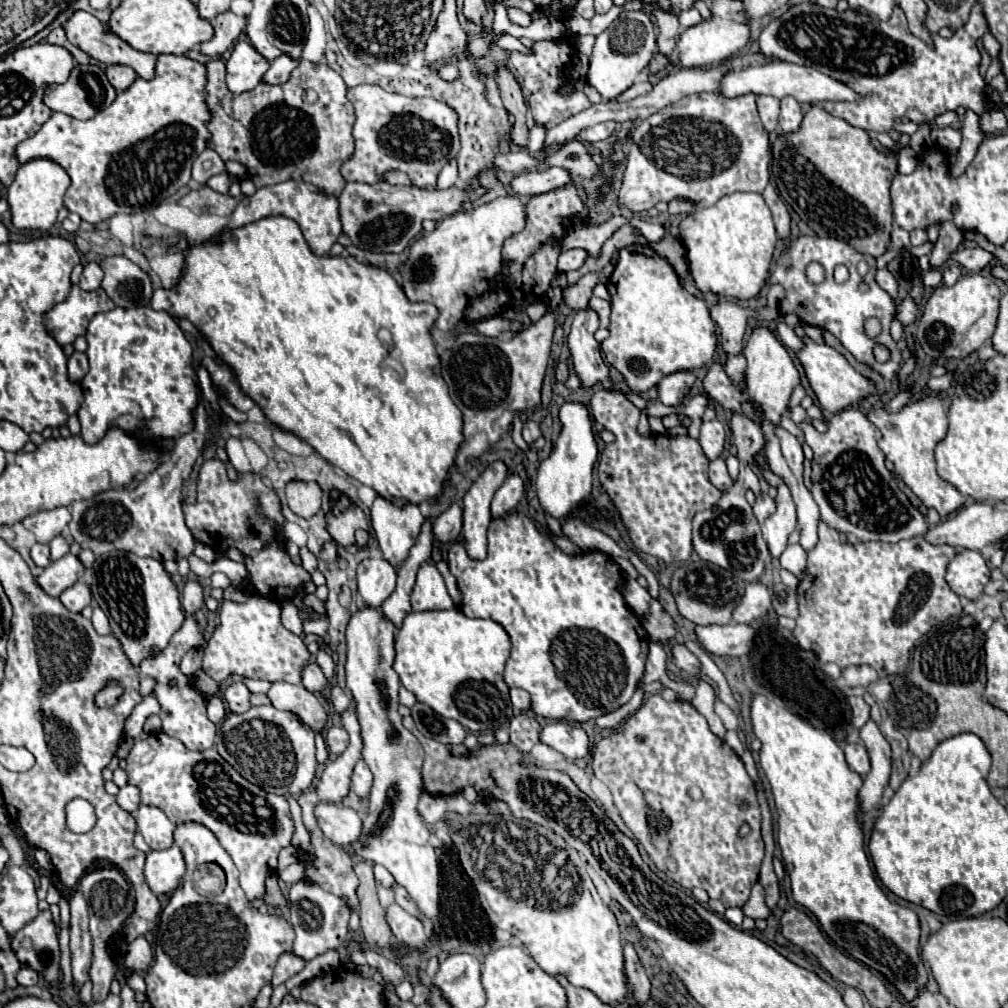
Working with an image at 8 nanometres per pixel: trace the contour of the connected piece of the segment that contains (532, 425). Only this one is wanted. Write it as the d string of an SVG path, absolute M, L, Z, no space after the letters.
M528 420L528 422L524 424L524 430L522 430L522 436L524 436L524 440L526 440L528 444L536 442L536 440L538 440L538 438L542 436L542 432L540 432L540 426L538 426L536 422Z

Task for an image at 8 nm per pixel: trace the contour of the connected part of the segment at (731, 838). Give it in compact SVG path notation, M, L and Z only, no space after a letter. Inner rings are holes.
M652 694L650 698L644 700L644 704L640 706L638 712L634 712L626 722L624 722L624 732L622 732L622 742L600 742L596 748L594 748L594 754L592 754L592 770L594 770L594 776L600 778L608 790L612 792L614 796L614 804L624 820L624 824L630 828L630 832L634 834L634 838L644 846L644 850L648 852L650 860L654 862L654 866L664 872L668 878L672 878L676 884L680 884L682 888L704 888L708 892L710 898L716 898L716 900L722 900L726 908L730 906L738 906L742 908L746 904L746 900L750 898L750 888L758 882L758 872L760 872L760 864L762 864L762 858L764 858L764 842L762 842L762 836L760 836L760 808L758 808L758 800L756 800L756 790L754 790L754 782L752 778L748 776L746 768L744 768L744 762L736 756L736 752L722 740L718 738L710 728L708 728L708 722L704 720L702 714L698 714L698 710L690 704L690 702L684 702L684 700L674 700L674 702L666 702L660 694ZM642 734L646 738L646 742L638 742L636 736ZM692 786L698 786L702 790L702 798L700 800L692 800L688 790ZM742 824L750 824L750 834L748 836L740 836L738 830Z

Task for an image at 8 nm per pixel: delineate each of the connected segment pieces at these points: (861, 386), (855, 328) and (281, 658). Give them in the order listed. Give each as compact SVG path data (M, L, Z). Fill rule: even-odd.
M804 336L802 342L804 342L804 348L798 350L796 356L798 356L800 364L804 366L806 378L810 382L810 386L812 386L812 390L814 390L820 406L822 406L822 410L836 414L836 412L840 412L840 410L844 410L844 408L848 408L852 404L858 404L864 396L872 394L872 390L874 390L872 382L866 380L864 376L860 376L846 362L846 358L840 352L836 352L834 348L830 348L826 344L818 344L812 338L808 338L808 336Z
M796 236L796 238L790 238L788 244L784 246L782 254L778 256L776 260L776 266L774 270L770 272L768 276L768 284L780 284L784 288L784 298L780 300L778 304L778 310L780 314L796 314L800 318L802 324L810 324L810 326L818 326L822 330L828 330L832 332L840 342L842 346L858 360L858 362L864 362L868 364L872 370L876 370L884 380L892 380L900 368L900 362L902 362L902 356L900 356L900 350L896 348L896 342L892 340L890 336L890 322L896 314L896 308L894 308L894 300L890 298L888 292L884 292L876 280L874 280L874 274L876 274L876 260L868 254L860 254L856 252L856 248L852 248L850 244L844 244L842 240L832 240L832 238L818 238L818 236ZM860 260L866 260L870 264L870 272L862 278L858 272L856 272L856 264ZM810 262L820 262L826 270L826 280L822 284L808 284L806 282L806 276L804 276L804 270ZM838 264L844 264L848 270L850 270L850 278L848 282L844 284L836 284L834 282L834 268ZM860 282L866 282L870 286L868 292L860 292ZM868 318L878 318L880 324L882 324L882 334L876 336L876 338L868 338L868 334L864 332L864 322ZM876 344L884 344L892 358L890 362L886 364L878 364L874 360L874 354L872 354L872 348Z
M250 596L246 602L222 600L220 626L214 630L204 646L202 670L218 684L228 680L230 674L258 680L286 680L300 684L302 670L310 660L310 652L300 636L286 630L280 622L280 606L272 600Z

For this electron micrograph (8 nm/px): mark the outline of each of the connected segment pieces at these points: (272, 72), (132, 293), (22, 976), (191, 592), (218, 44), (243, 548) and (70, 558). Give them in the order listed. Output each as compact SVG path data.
M278 56L278 58L270 64L270 68L268 68L268 72L262 76L262 80L264 80L266 84L284 84L284 82L290 78L290 72L292 72L296 66L298 66L298 60L294 60L294 58L290 58L290 56Z
M110 256L100 260L100 268L104 270L102 288L116 306L130 308L150 304L152 282L140 266L126 256Z
M22 966L20 972L16 974L16 980L20 986L34 986L34 984L38 984L38 974L32 968Z
M188 580L184 590L182 590L182 608L188 616L194 616L204 604L204 596L202 596L202 586L196 584L194 580Z
M222 12L222 14L218 14L210 24L212 24L212 28L214 28L214 36L212 36L208 42L202 42L202 44L200 44L200 52L202 52L204 56L218 58L218 56L224 54L224 52L234 44L234 40L240 36L240 32L242 32L244 26L246 26L246 18L236 16L236 14L232 14L232 12Z
M218 458L206 460L200 466L196 504L182 504L182 512L194 540L210 546L218 554L236 548L242 554L252 556L268 540L280 536L280 530L284 530L286 524L276 492L266 488L258 474L238 472L238 478L230 480L224 462Z
M66 554L64 558L52 562L50 566L44 568L44 572L36 578L36 582L40 584L40 588L44 588L44 592L48 596L60 596L60 592L64 592L66 588L70 588L72 584L76 584L76 580L84 574L84 566L82 562L74 556L74 554Z

